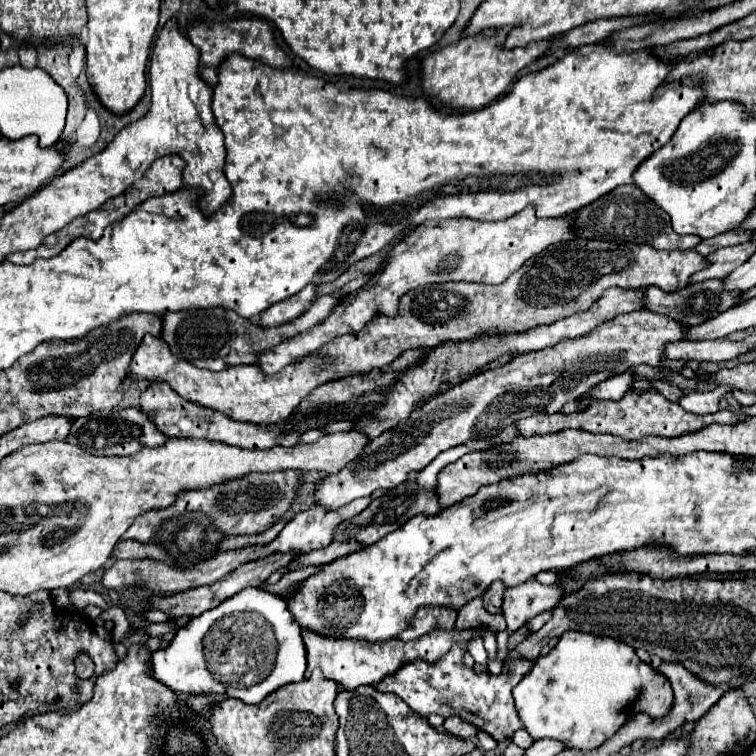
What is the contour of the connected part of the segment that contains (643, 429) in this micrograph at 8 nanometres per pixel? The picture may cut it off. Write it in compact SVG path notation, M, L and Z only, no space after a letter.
M626 392L622 400L618 402L602 402L602 400L594 400L586 410L582 412L574 412L574 414L536 414L530 416L522 422L518 422L518 430L522 436L534 436L534 434L550 434L550 432L560 432L564 428L578 428L578 430L586 430L586 432L594 432L594 434L616 434L622 436L626 440L640 440L642 436L654 434L654 436L666 436L666 438L674 438L674 436L682 436L688 432L696 432L712 422L718 424L734 424L738 422L738 418L730 412L730 410L718 410L714 414L706 414L706 416L696 416L690 414L686 410L680 408L680 404L666 400L662 394L658 392Z

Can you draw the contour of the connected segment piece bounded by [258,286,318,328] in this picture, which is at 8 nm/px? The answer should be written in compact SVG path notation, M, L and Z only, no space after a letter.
M306 286L296 296L290 296L284 302L278 302L278 304L266 308L260 314L258 324L262 328L272 328L272 326L280 326L280 324L286 324L286 322L298 318L298 314L302 314L310 306L310 302L316 298L316 294L318 294L318 286Z

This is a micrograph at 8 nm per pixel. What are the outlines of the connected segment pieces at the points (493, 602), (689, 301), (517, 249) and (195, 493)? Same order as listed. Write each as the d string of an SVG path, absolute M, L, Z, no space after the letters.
M494 582L494 584L490 584L490 590L486 590L486 594L482 596L484 608L486 608L490 614L498 614L498 612L500 612L504 590L506 590L506 586L504 586L502 582Z
M704 280L698 284L690 284L676 292L662 292L656 286L646 286L640 290L640 294L642 294L642 306L646 310L656 312L656 314L668 314L670 318L678 318L678 322L686 326L696 326L696 324L702 324L714 318L716 314L732 308L740 296L740 294L730 294L722 290L722 280Z
M528 206L522 212L498 220L498 222L480 222L472 218L450 218L450 220L430 220L420 224L406 240L394 246L386 264L370 278L366 286L352 292L342 306L338 306L320 326L310 332L298 334L280 346L268 350L258 360L258 366L266 374L276 374L284 366L302 360L308 354L318 352L324 344L332 342L338 336L358 332L366 326L370 318L378 312L386 316L396 316L398 300L406 292L442 282L482 282L482 284L502 284L510 274L514 274L528 258L536 256L550 244L566 242L572 238L570 218L536 218L534 208Z
M286 470L286 472L270 472L270 474L248 474L238 480L224 482L220 486L204 488L204 490L188 490L182 492L176 502L170 508L164 510L150 510L144 512L134 520L134 524L128 528L128 532L122 536L122 540L138 540L138 542L152 542L154 532L158 530L160 522L172 516L182 516L190 510L200 510L206 516L214 520L218 530L224 534L260 534L264 532L274 520L278 520L292 504L296 490L298 490L298 476L302 472L298 470Z

